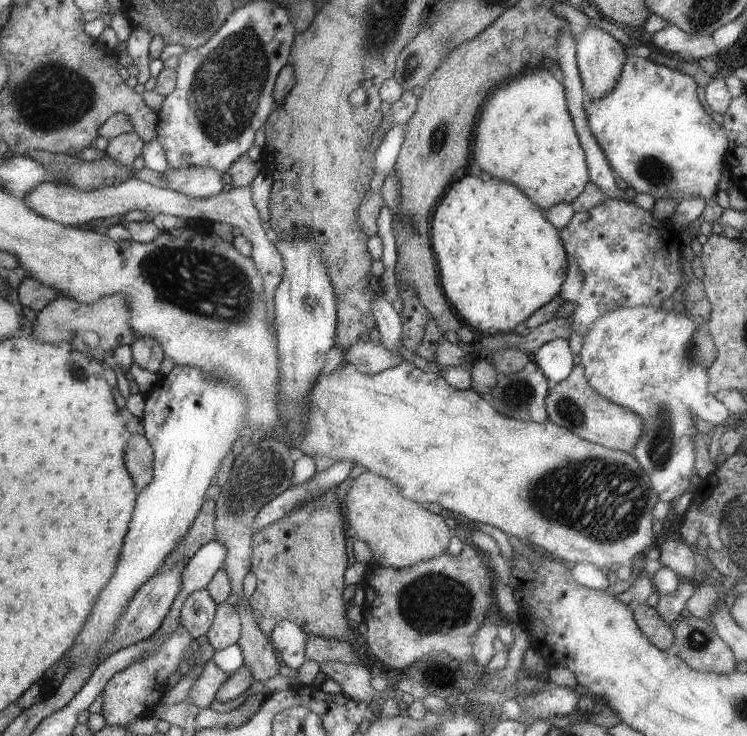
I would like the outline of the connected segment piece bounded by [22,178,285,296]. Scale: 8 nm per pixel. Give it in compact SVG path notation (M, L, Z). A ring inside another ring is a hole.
M130 178L119 185L102 187L93 191L81 191L52 181L51 183L37 184L22 198L34 212L43 217L48 217L51 221L63 225L72 225L73 227L78 226L77 224L90 222L90 220L98 220L98 218L118 216L134 209L143 210L149 214L152 212L152 214L164 213L180 216L180 218L187 219L190 224L206 224L210 226L215 222L224 222L224 224L230 224L232 227L237 226L240 228L241 234L252 243L251 257L255 260L255 264L263 275L265 294L274 296L275 290L282 280L285 269L283 258L277 249L277 245L266 237L261 216L252 201L250 185L243 187L230 186L230 190L222 190L211 197L194 198L174 189L157 187L134 178Z

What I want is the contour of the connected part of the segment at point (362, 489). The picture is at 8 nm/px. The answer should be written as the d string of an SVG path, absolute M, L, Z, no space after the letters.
M372 471L355 478L345 500L348 524L357 538L366 542L373 558L370 564L379 567L411 567L446 553L452 540L452 530L440 514L432 514L422 503L404 496L398 485Z

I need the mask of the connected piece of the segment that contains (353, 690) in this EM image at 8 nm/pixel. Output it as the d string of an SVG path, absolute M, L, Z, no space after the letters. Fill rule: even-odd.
M330 661L320 665L321 671L332 680L335 680L342 690L351 697L357 699L386 699L386 692L375 691L370 682L374 673L364 664Z

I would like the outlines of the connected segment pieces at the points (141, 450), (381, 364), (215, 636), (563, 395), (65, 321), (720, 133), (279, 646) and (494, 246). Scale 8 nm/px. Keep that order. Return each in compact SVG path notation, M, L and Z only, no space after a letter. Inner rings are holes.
M132 435L132 448L128 448L128 468L136 476L136 488L142 490L154 479L155 451L146 436Z
M371 341L354 344L344 356L346 363L365 375L378 374L404 360L400 354L390 352L384 345L376 345Z
M227 600L217 604L214 622L205 634L208 642L217 651L236 644L240 638L240 619L236 608Z
M574 365L567 377L548 391L545 398L549 420L558 426L570 429L580 438L604 445L609 449L631 452L643 432L643 420L632 410L614 404L587 383L586 369Z
M122 294L106 296L100 302L94 304L80 304L74 298L55 298L54 302L48 303L42 311L38 313L34 322L32 336L41 343L72 343L85 355L88 354L98 360L110 360L111 352L122 345L131 345L137 336L130 330L129 312L126 308L126 300ZM86 332L96 332L99 336L99 345L95 348L88 347L82 341L82 336Z
M627 57L613 91L604 99L587 99L586 114L598 144L616 176L623 178L637 193L649 194L655 199L674 199L676 203L690 197L707 201L716 194L730 140L722 124L716 124L706 114L696 90L696 80L682 71L645 58Z
M289 620L280 621L269 636L278 656L294 670L298 670L306 659L305 648L309 637L300 625Z
M469 172L460 176L433 210L430 230L439 284L448 302L474 331L485 335L514 332L520 322L558 295L566 282L569 260L560 230L515 184L498 177L484 181Z

